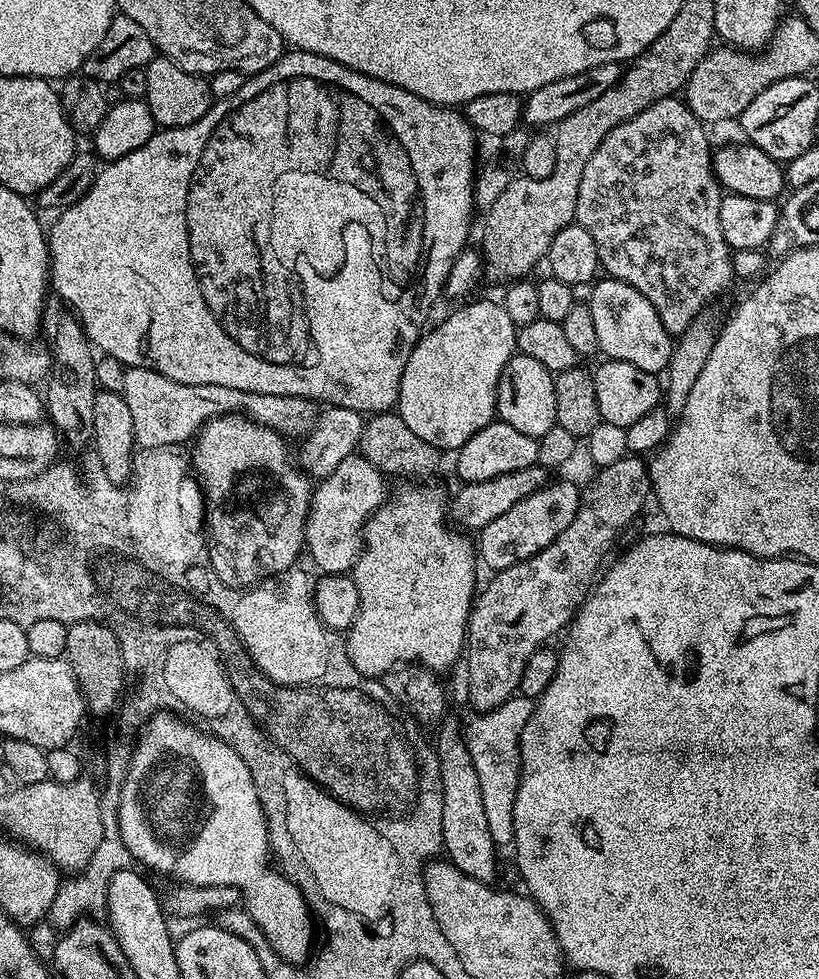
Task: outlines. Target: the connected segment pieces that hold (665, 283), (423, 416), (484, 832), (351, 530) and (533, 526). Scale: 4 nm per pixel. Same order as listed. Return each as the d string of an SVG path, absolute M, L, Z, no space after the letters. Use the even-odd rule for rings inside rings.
M667 96L665 100L654 102L646 110L634 114L634 118L630 118L630 122L622 122L622 126L614 126L614 130L610 130L610 134L606 134L602 146L598 146L598 150L594 150L590 162L586 162L586 170L582 170L582 182L578 184L575 223L590 230L590 238L594 238L594 246L598 250L600 266L611 279L626 282L630 286L634 286L634 290L642 293L652 303L662 326L673 338L682 336L683 332L694 322L696 316L709 307L707 304L711 300L718 299L731 286L732 282L734 283L733 249L728 247L726 238L722 238L722 221L718 218L722 189L716 180L716 175L712 172L714 148L713 145L708 145L708 136L704 131L706 131L705 125L688 109L688 105L683 99Z
M476 300L473 304L464 304L457 312L452 312L436 329L425 331L420 339L416 341L412 347L410 358L406 362L406 366L402 370L402 378L400 379L400 399L398 401L398 414L402 418L402 422L406 422L406 426L410 426L410 430L414 430L414 434L418 434L418 438L422 438L422 442L430 442L430 446L441 450L455 450L461 448L466 442L470 442L470 438L474 438L474 434L478 434L478 430L482 430L488 424L493 423L496 416L496 391L498 390L498 378L502 374L502 370L506 366L506 362L510 362L512 356L517 355L516 350L516 333L518 329L514 322L510 322L510 314L506 314L503 303L492 300Z
M444 718L439 721L440 737L435 737L434 747L440 767L442 778L442 836L443 853L449 864L453 864L462 874L466 874L475 880L485 882L495 881L496 876L496 852L498 845L494 838L490 838L490 825L486 823L486 809L482 807L482 786L478 786L478 770L474 770L474 762L470 762L470 750L464 741L462 724L456 720Z
M353 454L341 462L338 470L326 479L319 481L312 489L312 503L308 506L308 515L304 518L304 546L307 555L312 555L312 560L324 574L348 574L356 564L360 551L364 548L364 527L368 519L384 505L386 491L384 492L385 473L377 468L374 462L366 457Z
M560 480L557 484L545 484L528 498L522 498L522 502L514 502L514 507L506 510L506 514L494 518L490 526L479 529L479 563L483 567L485 564L486 567L492 568L493 573L498 573L503 568L514 566L550 546L550 542L554 542L554 538L558 538L558 534L562 534L562 530L566 530L566 526L574 522L580 505L580 493L581 489L575 488L570 481Z

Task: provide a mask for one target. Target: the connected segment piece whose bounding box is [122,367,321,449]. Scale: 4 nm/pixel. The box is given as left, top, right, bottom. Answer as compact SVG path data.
M125 367L126 382L122 393L126 407L130 410L130 419L134 421L134 438L141 449L172 448L184 446L195 437L196 433L215 416L231 416L243 414L251 416L262 426L279 432L285 438L302 438L309 429L316 425L321 409L317 401L307 400L301 396L290 394L254 394L246 390L234 390L230 386L190 386L186 382L174 382L174 378L166 378L166 374L158 374L152 368Z

